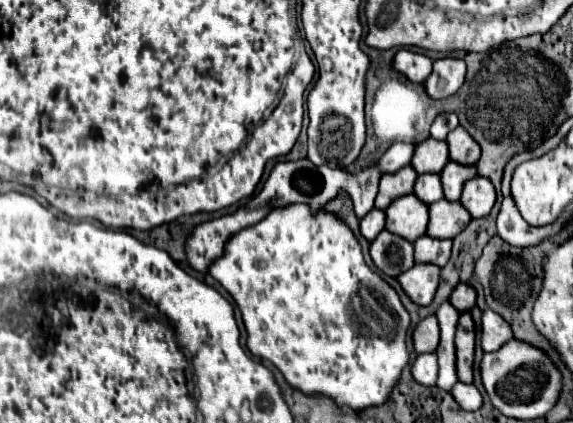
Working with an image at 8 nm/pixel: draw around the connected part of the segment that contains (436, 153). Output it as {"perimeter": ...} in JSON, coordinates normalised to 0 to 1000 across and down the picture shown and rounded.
{"perimeter":[[[747,326],[726,345],[719,392],[729,411],[768,407],[782,383],[782,340],[775,331]]]}

